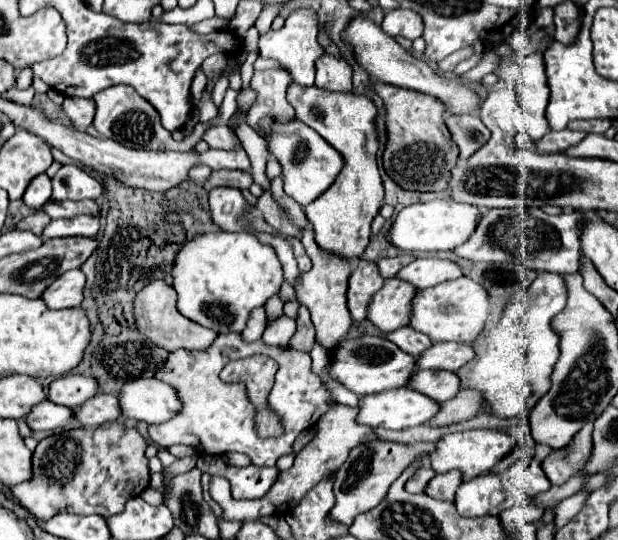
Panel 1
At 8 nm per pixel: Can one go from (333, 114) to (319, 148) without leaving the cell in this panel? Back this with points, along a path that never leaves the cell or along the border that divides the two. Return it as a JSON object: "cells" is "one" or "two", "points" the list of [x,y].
{"cells":"two","points":[[295,119],[301,120],[304,124],[310,126],[328,144],[331,144],[338,152],[342,153],[345,166],[338,174],[337,180],[330,187]]}

